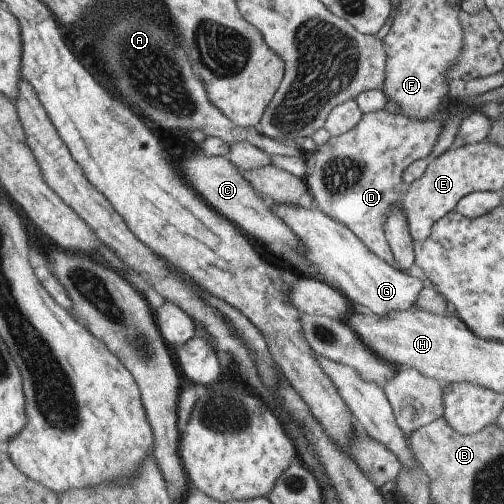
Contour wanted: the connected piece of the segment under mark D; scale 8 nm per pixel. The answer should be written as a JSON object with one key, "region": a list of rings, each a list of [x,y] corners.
{"region":[[[384,108],[361,115],[357,124],[345,134],[330,135],[329,139],[319,145],[315,152],[306,158],[308,175],[304,178],[306,190],[311,194],[318,209],[330,219],[347,227],[377,258],[395,267],[395,261],[384,237],[383,225],[390,209],[401,200],[405,184],[401,182],[401,172],[418,158],[428,158],[433,143],[439,134],[441,123],[438,120],[415,121],[399,113],[387,112]]]}

